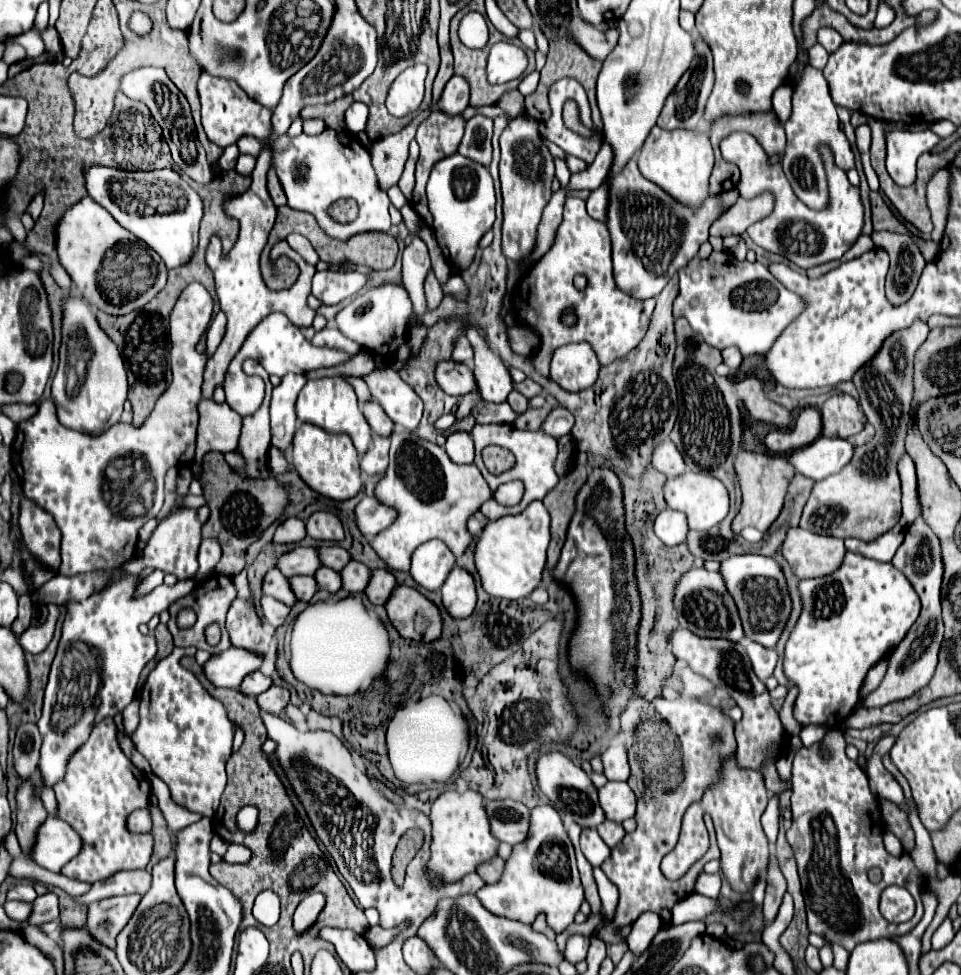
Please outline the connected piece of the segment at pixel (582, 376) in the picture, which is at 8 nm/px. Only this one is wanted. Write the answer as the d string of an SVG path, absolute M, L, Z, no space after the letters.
M565 344L551 356L549 376L565 390L579 392L597 380L599 360L589 344Z

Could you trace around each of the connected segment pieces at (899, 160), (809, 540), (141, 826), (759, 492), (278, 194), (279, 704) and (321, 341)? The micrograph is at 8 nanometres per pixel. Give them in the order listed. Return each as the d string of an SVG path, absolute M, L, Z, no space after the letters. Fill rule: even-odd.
M889 130L887 138L887 172L901 187L916 179L916 163L923 152L931 152L943 138L931 130Z
M789 528L781 554L795 568L799 578L823 578L841 568L847 548L841 538Z
M139 808L129 816L129 828L135 832L151 832L153 820L149 808Z
M742 451L735 460L735 470L743 490L743 504L739 516L733 520L733 532L739 534L747 526L755 526L761 532L767 532L783 510L789 482L795 476L793 466L783 455Z
M275 170L269 172L269 190L271 190L271 198L287 198L283 188L281 188L281 182L279 182L277 174L275 174Z
M273 685L267 692L257 696L257 704L261 710L271 712L271 714L280 714L287 704L289 704L289 690L285 686Z
M323 328L321 332L317 332L311 340L313 346L331 346L331 348L343 348L345 352L357 354L359 352L359 344L349 340L347 336L343 336L337 328Z

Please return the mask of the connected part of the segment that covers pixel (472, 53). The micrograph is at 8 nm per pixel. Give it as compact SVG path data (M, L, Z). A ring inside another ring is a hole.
M457 14L451 20L451 46L453 46L453 56L455 56L455 74L467 78L467 82L487 84L487 72L485 72L485 68L487 68L489 50L491 50L491 46L495 42L507 40L507 38L501 36L501 32L497 32L495 26L489 24L489 32L491 32L489 44L483 50L471 50L471 48L465 48L461 44L461 40L459 40L459 34L457 34L459 22L461 22L461 14Z

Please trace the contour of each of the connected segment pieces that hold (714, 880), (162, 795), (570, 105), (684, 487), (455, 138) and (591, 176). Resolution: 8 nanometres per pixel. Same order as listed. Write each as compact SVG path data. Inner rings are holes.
M701 874L695 884L695 891L698 894L718 898L721 889L721 878L719 874Z
M151 774L149 780L151 780L151 792L153 792L153 794L157 796L157 800L159 800L159 808L163 810L163 816L165 816L165 820L167 820L167 824L169 824L169 830L171 830L173 840L175 840L175 834L177 834L177 832L181 832L183 828L187 828L187 826L191 826L193 822L201 820L199 814L195 814L195 812L191 812L191 810L187 810L187 808L183 808L183 806L179 806L179 804L173 802L171 792L169 792L167 784L165 784L161 778L157 778L155 774Z
M568 100L564 105L563 120L567 128L580 134L581 136L591 136L593 132L586 128L579 119L579 110L577 104L573 100Z
M685 472L677 478L669 478L665 484L665 500L667 500L669 508L681 510L687 514L691 530L707 532L713 526L717 526L721 520L725 520L725 516L729 514L729 492L727 492L725 484L707 474Z
M433 110L431 116L419 126L417 130L417 144L421 146L421 154L419 154L419 162L417 162L417 170L415 170L415 178L417 178L417 184L415 184L415 190L413 190L413 208L417 210L417 214L423 218L423 222L427 226L431 226L431 212L427 208L427 198L425 198L425 184L427 184L427 178L429 178L429 172L433 168L435 162L451 156L457 152L459 144L461 144L461 138L463 138L463 130L465 130L465 118L461 114L455 114L455 116L449 116L445 114L443 110Z
M603 144L597 154L597 160L587 170L573 174L567 188L569 190L583 190L583 188L595 190L595 188L599 188L609 174L611 162L613 162L613 150L609 144Z

